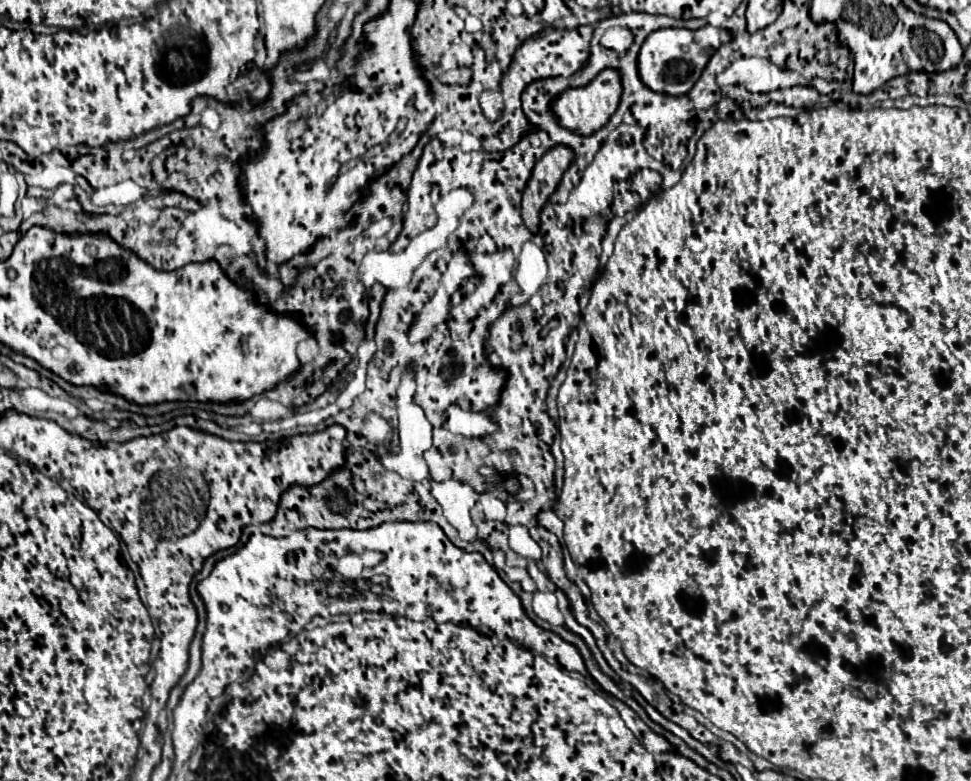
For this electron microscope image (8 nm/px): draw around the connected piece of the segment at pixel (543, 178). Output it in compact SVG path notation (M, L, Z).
M558 145L544 153L544 157L534 165L522 195L522 219L530 233L538 233L540 211L548 197L556 191L556 185L560 183L562 173L570 167L570 161L574 161L574 153Z

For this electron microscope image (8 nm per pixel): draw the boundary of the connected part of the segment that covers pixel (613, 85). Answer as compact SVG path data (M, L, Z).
M604 69L588 85L572 87L572 89L562 91L558 97L552 99L550 109L552 109L552 113L554 113L560 127L570 129L578 135L592 135L600 127L604 127L608 123L608 119L612 117L612 113L618 109L620 95L622 95L622 83L620 83L618 71L616 69Z

